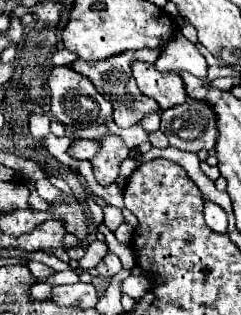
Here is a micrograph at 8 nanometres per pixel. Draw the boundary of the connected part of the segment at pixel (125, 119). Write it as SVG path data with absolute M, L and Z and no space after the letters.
M147 48L127 50L123 54L117 54L115 58L105 58L105 60L99 60L99 62L75 60L75 62L71 62L71 70L87 76L93 82L93 86L97 88L99 94L109 96L107 100L113 104L113 120L115 120L115 124L121 126L121 128L129 128L129 126L137 124L143 118L143 114L159 110L157 104L151 98L147 98L147 96L141 94L141 90L135 84L133 74L131 74L131 64L133 62L139 62L139 60L141 62L155 62L157 56L159 56L159 50L147 50Z

